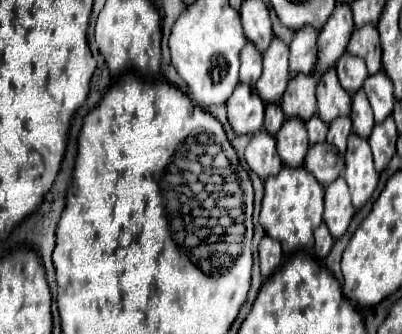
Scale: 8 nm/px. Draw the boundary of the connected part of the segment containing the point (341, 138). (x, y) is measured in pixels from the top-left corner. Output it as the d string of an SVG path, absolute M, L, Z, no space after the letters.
M340 116L340 118L336 118L336 120L330 124L326 142L328 142L330 146L334 146L340 156L344 156L344 152L346 152L346 142L348 142L350 132L352 132L352 122L350 122L350 118L348 118L348 116Z

